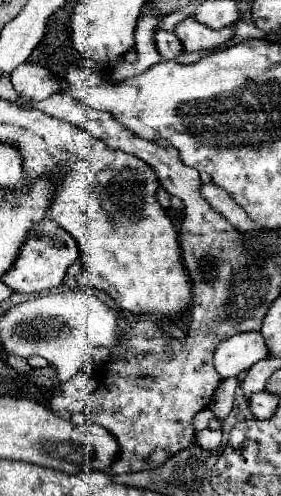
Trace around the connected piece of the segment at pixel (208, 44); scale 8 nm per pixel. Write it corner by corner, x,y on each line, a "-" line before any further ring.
185,19
175,27
175,35
181,39
185,53
195,53
195,51
215,51
217,47
225,45
227,41
233,39
235,35
235,25
225,27
225,29
209,29
207,25
197,23
195,19

